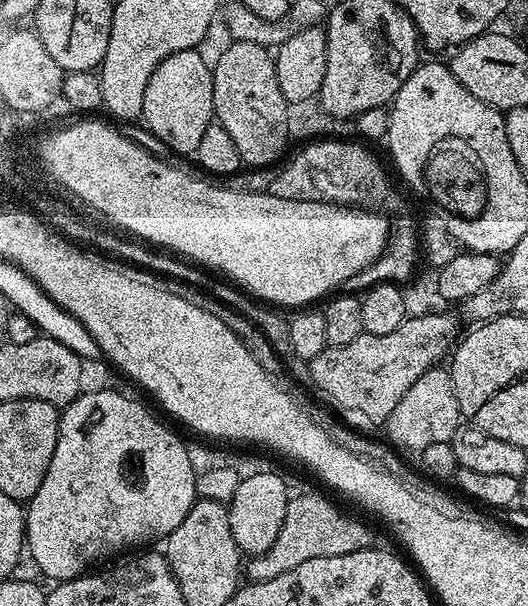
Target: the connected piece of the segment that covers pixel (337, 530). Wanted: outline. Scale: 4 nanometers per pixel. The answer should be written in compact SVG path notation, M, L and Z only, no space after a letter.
M306 492L303 496L291 495L286 501L284 526L276 534L276 542L264 550L264 554L249 557L244 572L251 581L277 578L284 570L292 570L311 558L332 558L336 554L352 554L375 543L374 536L366 524L354 516L341 512L326 496Z

